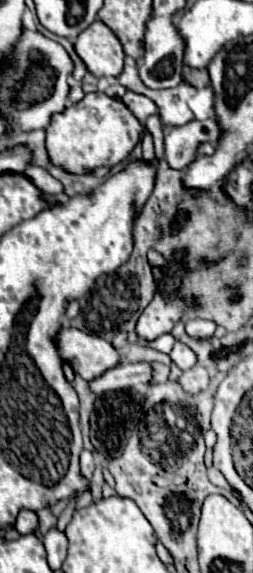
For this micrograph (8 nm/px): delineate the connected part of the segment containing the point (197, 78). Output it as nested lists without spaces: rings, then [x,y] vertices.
[[[184,66],[182,78],[188,84],[192,84],[194,88],[204,88],[204,86],[210,84],[210,78],[208,78],[208,72],[206,70],[194,70],[194,68],[188,68],[188,66]]]

